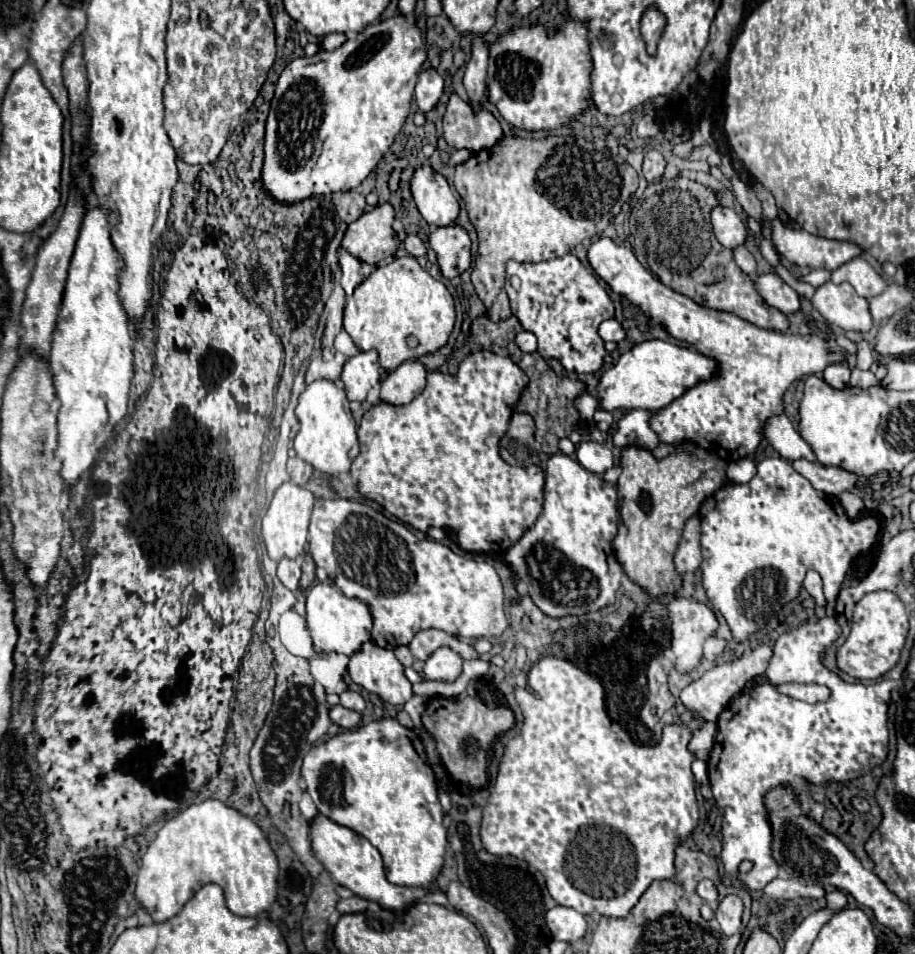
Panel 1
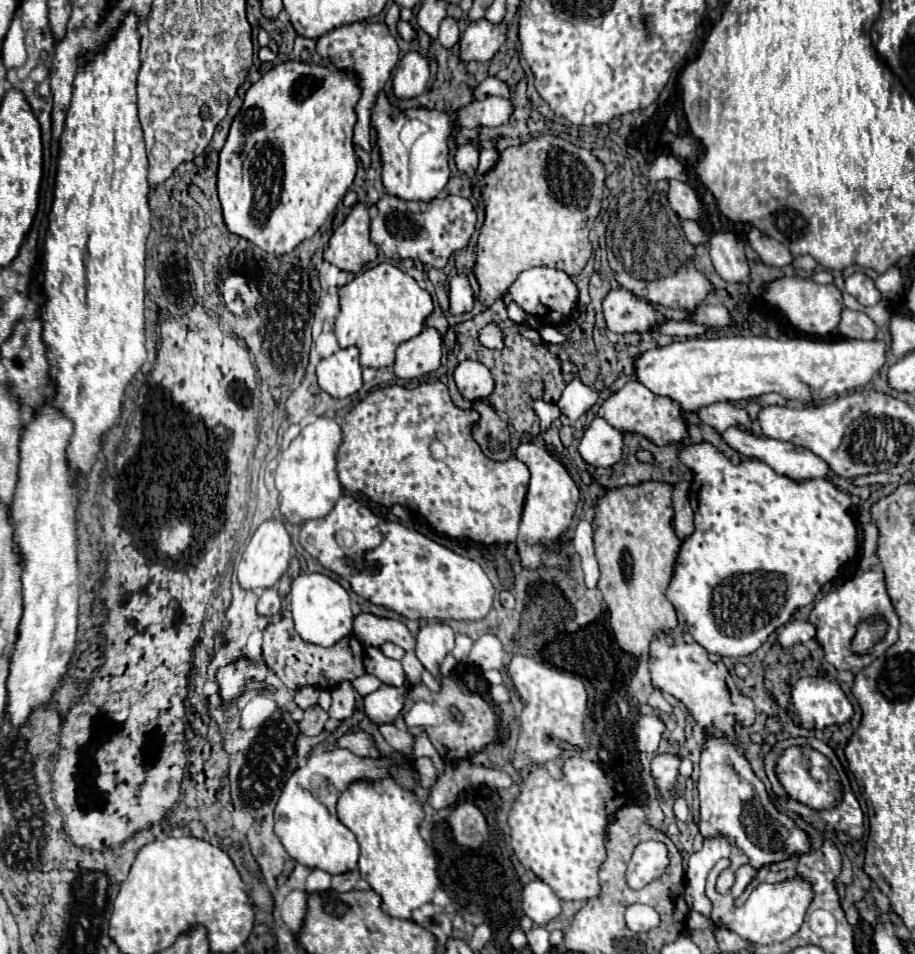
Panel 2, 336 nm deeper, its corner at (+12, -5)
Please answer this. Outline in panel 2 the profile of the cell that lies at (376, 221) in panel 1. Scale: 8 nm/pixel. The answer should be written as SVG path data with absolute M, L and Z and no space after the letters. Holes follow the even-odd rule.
M355 203L353 211L347 215L347 219L343 221L343 225L339 225L328 244L324 247L323 256L331 265L343 269L343 271L351 271L351 273L361 273L363 267L371 261L377 259L377 245L369 239L369 211L367 205L363 203Z

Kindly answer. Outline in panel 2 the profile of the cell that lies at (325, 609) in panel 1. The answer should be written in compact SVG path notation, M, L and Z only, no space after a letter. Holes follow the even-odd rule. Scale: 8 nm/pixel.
M303 573L293 579L291 585L291 613L295 621L295 631L305 643L319 647L331 647L339 639L351 635L353 631L353 613L349 593L333 579L321 573Z

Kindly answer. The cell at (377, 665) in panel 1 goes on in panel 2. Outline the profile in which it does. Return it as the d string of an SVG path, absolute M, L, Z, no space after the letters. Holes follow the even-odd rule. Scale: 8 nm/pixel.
M367 647L365 649L365 669L367 673L375 675L381 683L385 685L391 685L391 687L403 687L405 681L407 681L407 675L401 667L399 661L395 659L389 659L381 653L379 647Z

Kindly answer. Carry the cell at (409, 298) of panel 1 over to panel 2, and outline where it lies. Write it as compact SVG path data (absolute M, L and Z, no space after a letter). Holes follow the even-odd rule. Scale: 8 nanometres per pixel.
M381 263L363 271L351 283L339 289L341 311L334 324L339 347L357 347L361 351L363 367L391 367L395 361L395 349L421 333L425 319L433 313L431 295L417 285L417 281L389 263Z

